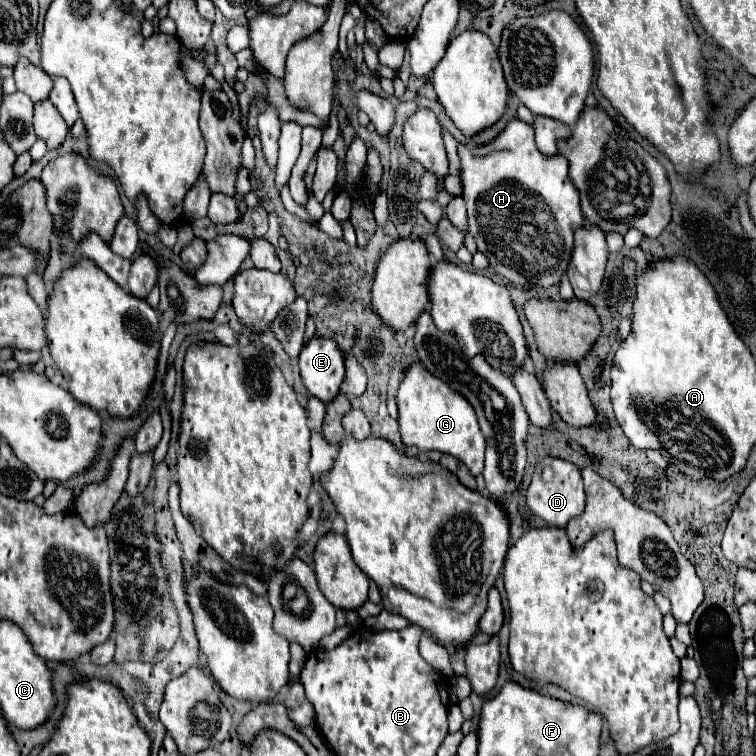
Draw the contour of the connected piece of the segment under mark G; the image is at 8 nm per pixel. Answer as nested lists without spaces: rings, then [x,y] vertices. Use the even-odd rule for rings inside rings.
[[[413,362],[405,368],[405,376],[397,390],[397,406],[399,406],[399,432],[401,440],[407,446],[417,446],[419,450],[439,450],[457,456],[465,462],[473,476],[483,472],[485,460],[485,438],[477,424],[473,406],[461,396],[453,392],[449,384],[437,380],[419,362]]]

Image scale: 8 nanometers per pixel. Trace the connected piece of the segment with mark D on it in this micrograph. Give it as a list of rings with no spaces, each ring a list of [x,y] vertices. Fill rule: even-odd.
[[[545,458],[543,462],[539,462],[539,464],[535,466],[533,480],[531,480],[529,488],[527,488],[525,498],[527,498],[529,510],[531,510],[535,516],[543,518],[543,520],[545,520],[547,524],[551,524],[551,526],[567,528],[569,522],[571,522],[573,518],[579,518],[579,516],[581,516],[581,510],[585,510],[585,492],[583,492],[581,470],[579,470],[575,464],[567,462],[567,460],[561,460],[561,458]],[[545,466],[551,466],[553,472],[555,472],[555,476],[553,476],[551,482],[543,482],[543,480],[541,480],[541,470],[543,470]]]

